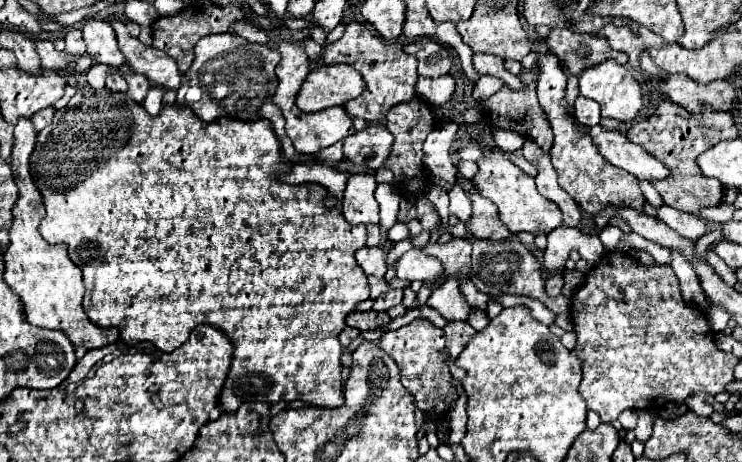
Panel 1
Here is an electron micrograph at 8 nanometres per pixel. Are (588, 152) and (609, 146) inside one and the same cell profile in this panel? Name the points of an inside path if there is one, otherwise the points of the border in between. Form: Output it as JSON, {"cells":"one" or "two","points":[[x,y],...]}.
{"cells":"two","points":[[588,130],[593,141],[598,145],[600,154],[611,165],[626,170],[627,173],[634,175],[639,181]]}

